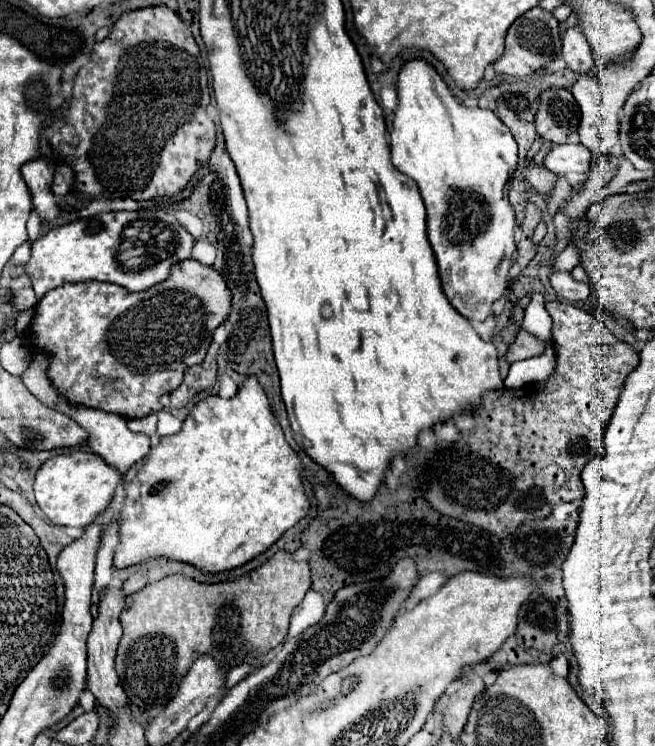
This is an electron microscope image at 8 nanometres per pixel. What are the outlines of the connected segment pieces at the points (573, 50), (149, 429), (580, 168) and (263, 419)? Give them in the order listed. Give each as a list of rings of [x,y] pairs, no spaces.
[[[569,28],[563,34],[563,50],[561,50],[567,68],[579,74],[587,74],[593,66],[593,58],[591,58],[591,46],[587,46],[587,40],[583,38],[581,30]]]
[[[149,414],[149,416],[145,416],[145,418],[127,420],[127,428],[129,428],[131,432],[141,432],[141,434],[153,436],[153,434],[155,434],[155,428],[157,428],[157,414]]]
[[[567,142],[563,146],[553,146],[545,160],[545,168],[553,174],[565,174],[565,172],[587,172],[587,166],[591,164],[591,154],[587,154],[587,148],[579,142]]]
[[[247,378],[245,384],[239,388],[237,396],[231,400],[225,400],[221,396],[209,396],[209,398],[197,402],[195,408],[191,410],[191,414],[187,416],[187,420],[183,422],[181,432],[177,432],[175,436],[163,436],[159,440],[159,444],[155,448],[151,448],[151,452],[145,456],[145,466],[131,480],[127,480],[123,486],[125,486],[125,500],[123,500],[123,508],[119,512],[119,544],[113,552],[113,566],[117,570],[123,570],[123,568],[129,568],[135,564],[143,564],[149,560],[167,558],[167,560],[191,564],[205,574],[229,572],[229,570],[241,568],[243,564],[247,564],[253,558],[257,558],[259,554],[263,554],[267,548],[271,548],[273,542],[279,540],[279,536],[285,530],[289,530],[293,524],[297,524],[309,512],[309,502],[307,502],[307,496],[305,496],[303,484],[301,484],[301,458],[287,444],[279,422],[275,422],[275,416],[271,414],[267,396],[263,394],[263,388],[259,386],[259,382],[255,382],[255,378]]]

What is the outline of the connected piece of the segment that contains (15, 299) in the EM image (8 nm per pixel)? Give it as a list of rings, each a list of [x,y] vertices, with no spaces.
[[[19,288],[19,290],[13,290],[11,292],[11,306],[17,310],[17,312],[25,312],[27,308],[33,308],[37,304],[37,296],[31,288]]]

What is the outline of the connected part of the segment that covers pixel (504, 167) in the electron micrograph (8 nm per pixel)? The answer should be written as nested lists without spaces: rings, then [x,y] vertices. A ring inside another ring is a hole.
[[[411,60],[403,66],[403,70],[399,72],[397,96],[399,96],[399,106],[393,118],[393,132],[391,132],[393,166],[405,176],[409,176],[411,180],[415,180],[419,186],[419,192],[427,210],[427,240],[435,254],[441,288],[447,300],[467,320],[483,322],[485,318],[493,314],[491,310],[493,302],[503,298],[507,290],[507,274],[509,274],[513,252],[515,252],[515,242],[513,242],[515,212],[509,204],[509,198],[505,196],[509,176],[511,172],[515,172],[515,166],[517,166],[515,138],[509,132],[509,128],[495,116],[495,112],[463,106],[451,94],[451,90],[435,72],[435,68],[427,64],[425,60]],[[451,194],[467,194],[467,198],[477,198],[479,202],[485,202],[485,210],[489,214],[487,228],[477,232],[471,238],[471,242],[453,242],[451,236],[447,234],[449,230],[447,206],[449,206]]]

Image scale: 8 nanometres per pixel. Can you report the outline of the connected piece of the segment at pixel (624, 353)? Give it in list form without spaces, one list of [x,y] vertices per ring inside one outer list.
[[[547,302],[547,312],[553,318],[553,344],[555,344],[555,352],[557,352],[557,370],[555,374],[547,380],[547,382],[537,382],[537,384],[527,384],[519,390],[491,390],[483,394],[483,404],[475,414],[475,430],[463,432],[461,440],[455,444],[449,444],[445,450],[441,450],[439,454],[435,454],[427,464],[425,464],[425,472],[421,474],[421,482],[425,486],[425,498],[427,502],[441,514],[447,514],[451,518],[459,518],[463,522],[471,522],[483,530],[489,530],[497,536],[509,536],[515,532],[515,528],[525,522],[525,520],[533,520],[533,518],[547,518],[553,508],[561,502],[571,502],[577,498],[583,498],[585,490],[581,484],[581,470],[583,466],[591,460],[591,458],[599,458],[603,454],[603,434],[605,428],[609,426],[609,420],[613,416],[613,410],[617,406],[617,400],[621,396],[621,388],[625,386],[625,378],[629,376],[629,372],[633,372],[639,364],[639,354],[633,350],[631,344],[617,340],[591,312],[585,312],[573,304],[565,304],[565,302]]]

